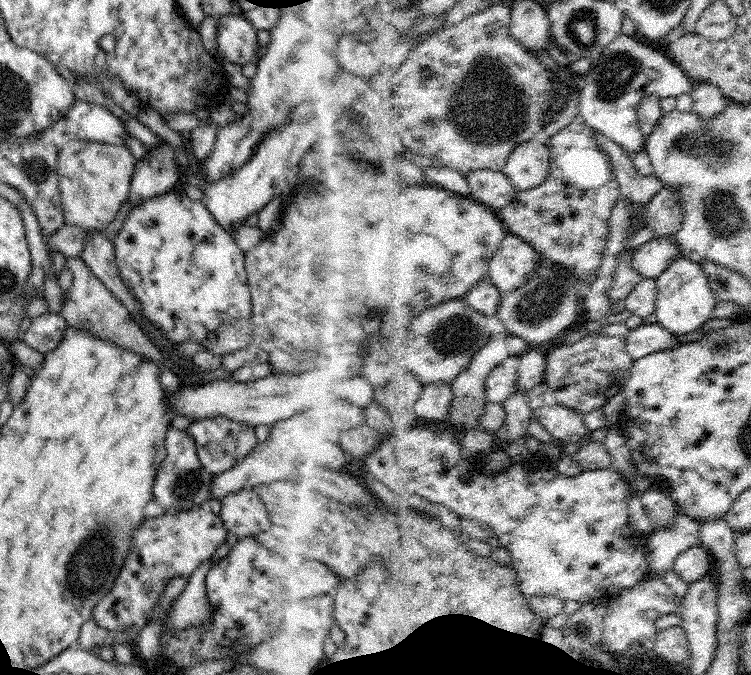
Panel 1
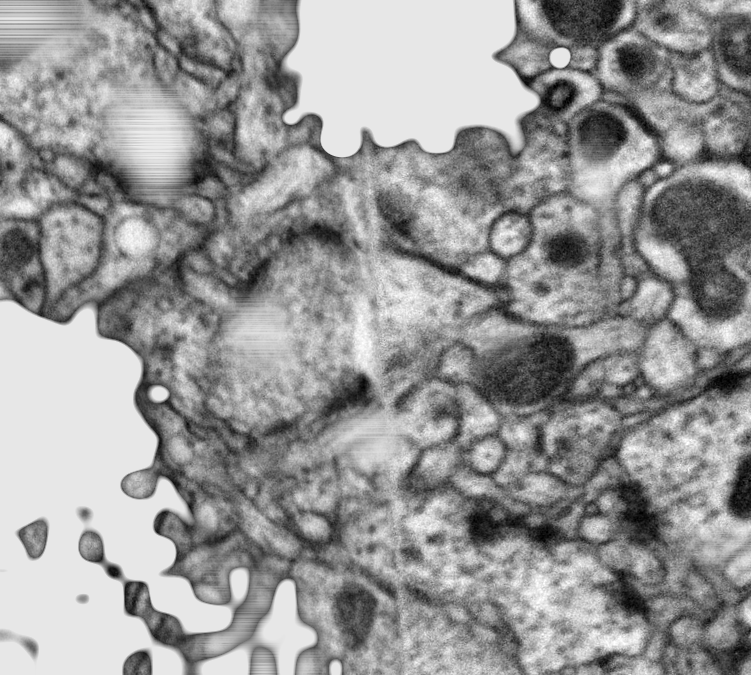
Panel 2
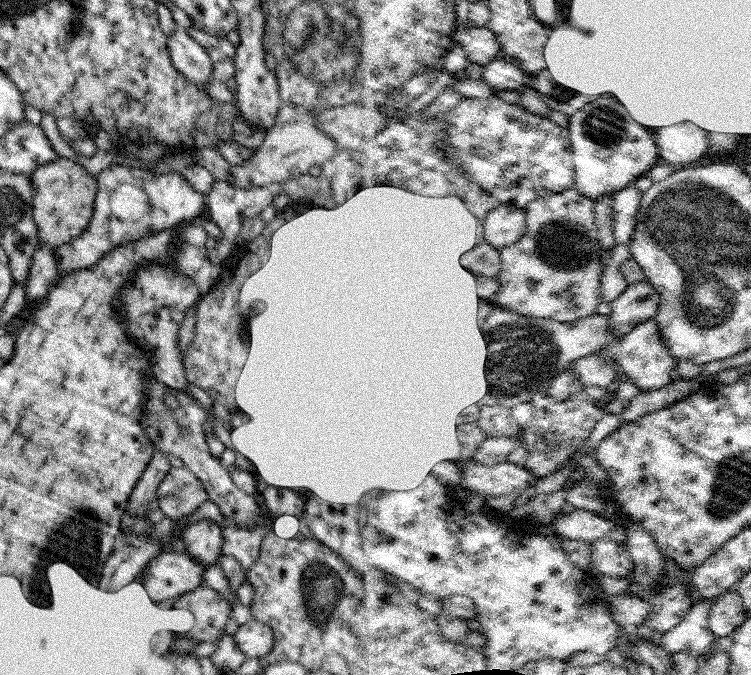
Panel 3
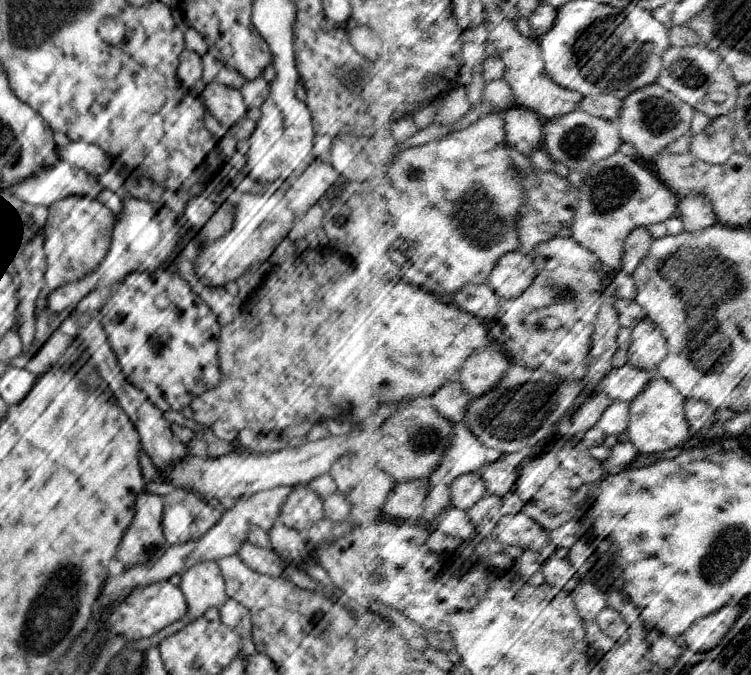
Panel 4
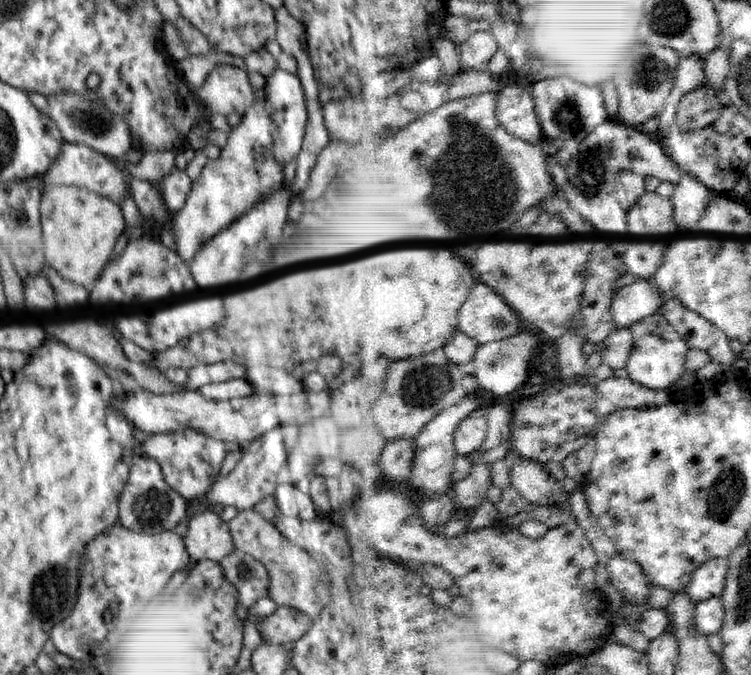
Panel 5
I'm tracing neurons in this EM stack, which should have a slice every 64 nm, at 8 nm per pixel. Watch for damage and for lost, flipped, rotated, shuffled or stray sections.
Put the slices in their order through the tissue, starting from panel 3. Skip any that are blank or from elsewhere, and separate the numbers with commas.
3, 2, 4, 1, 5

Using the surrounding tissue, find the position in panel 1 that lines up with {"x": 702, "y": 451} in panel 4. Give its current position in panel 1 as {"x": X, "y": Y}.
{"x": 730, "y": 324}

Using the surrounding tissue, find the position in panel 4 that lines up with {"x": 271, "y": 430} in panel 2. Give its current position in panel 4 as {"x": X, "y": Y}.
{"x": 253, "y": 441}

